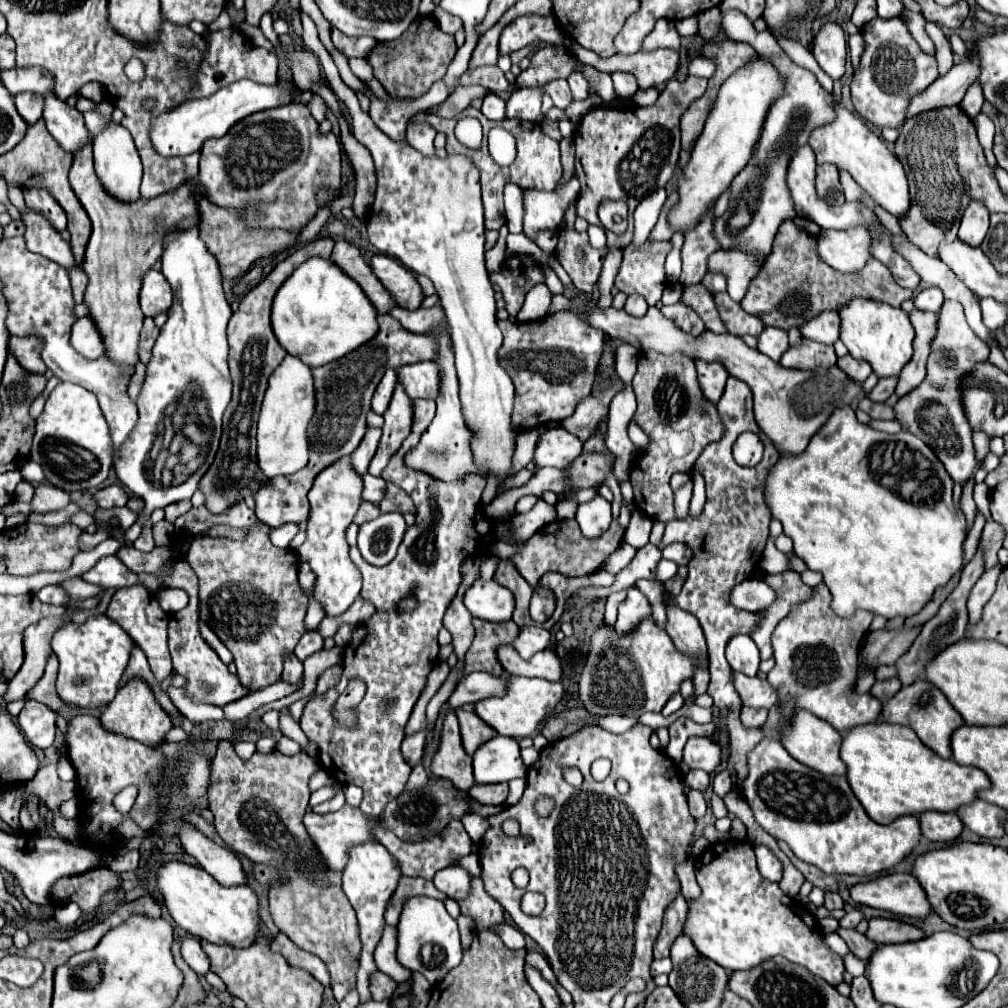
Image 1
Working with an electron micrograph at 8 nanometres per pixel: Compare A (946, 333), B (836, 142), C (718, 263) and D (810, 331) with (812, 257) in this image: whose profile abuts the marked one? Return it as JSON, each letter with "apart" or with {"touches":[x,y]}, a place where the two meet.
{"A":"apart","B":"apart","C":{"touches":[748,287]},"D":{"touches":[818,315]}}

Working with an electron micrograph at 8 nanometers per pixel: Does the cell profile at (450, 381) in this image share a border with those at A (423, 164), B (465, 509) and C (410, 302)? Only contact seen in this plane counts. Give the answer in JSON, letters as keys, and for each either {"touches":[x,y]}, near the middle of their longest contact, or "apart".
{"A":{"touches":[461,403]},"B":{"touches":[427,474]},"C":"apart"}

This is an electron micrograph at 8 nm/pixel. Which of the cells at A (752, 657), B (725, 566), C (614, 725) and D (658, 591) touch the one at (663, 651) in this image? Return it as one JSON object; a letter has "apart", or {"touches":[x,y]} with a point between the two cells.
{"A":"apart","B":{"touches":[708,661]},"C":{"touches":[615,714]},"D":{"touches":[656,622]}}

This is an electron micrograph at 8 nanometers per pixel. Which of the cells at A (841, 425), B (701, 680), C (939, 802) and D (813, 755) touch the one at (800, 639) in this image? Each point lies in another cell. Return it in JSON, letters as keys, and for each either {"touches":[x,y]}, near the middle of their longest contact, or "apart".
{"A":{"touches":[838,615]},"B":"apart","C":{"touches":[860,725]},"D":{"touches":[821,719]}}

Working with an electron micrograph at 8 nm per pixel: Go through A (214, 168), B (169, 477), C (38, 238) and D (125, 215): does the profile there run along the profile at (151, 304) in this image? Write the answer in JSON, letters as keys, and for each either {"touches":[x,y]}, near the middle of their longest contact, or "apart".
{"A":"apart","B":{"touches":[171,289]},"C":"apart","D":{"touches":[139,292]}}

